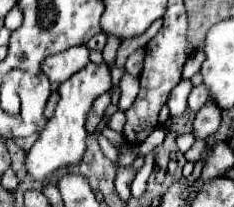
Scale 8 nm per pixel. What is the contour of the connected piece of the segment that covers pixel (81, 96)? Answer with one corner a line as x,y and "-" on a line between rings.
91,63
91,67
85,67
85,71
79,71
77,75
73,75
73,79
67,79
65,83
59,85
59,93
61,99
57,103
55,115
49,119
49,123
45,125
45,129
41,131
39,139
33,143
33,147
25,153
25,169
27,175
31,175
35,181
45,183
51,175
55,175
59,169
65,167
75,167
81,163
83,155
85,155
85,147
87,147
87,113
91,111
93,101
111,89
111,75
109,75
109,67
103,65
95,65

